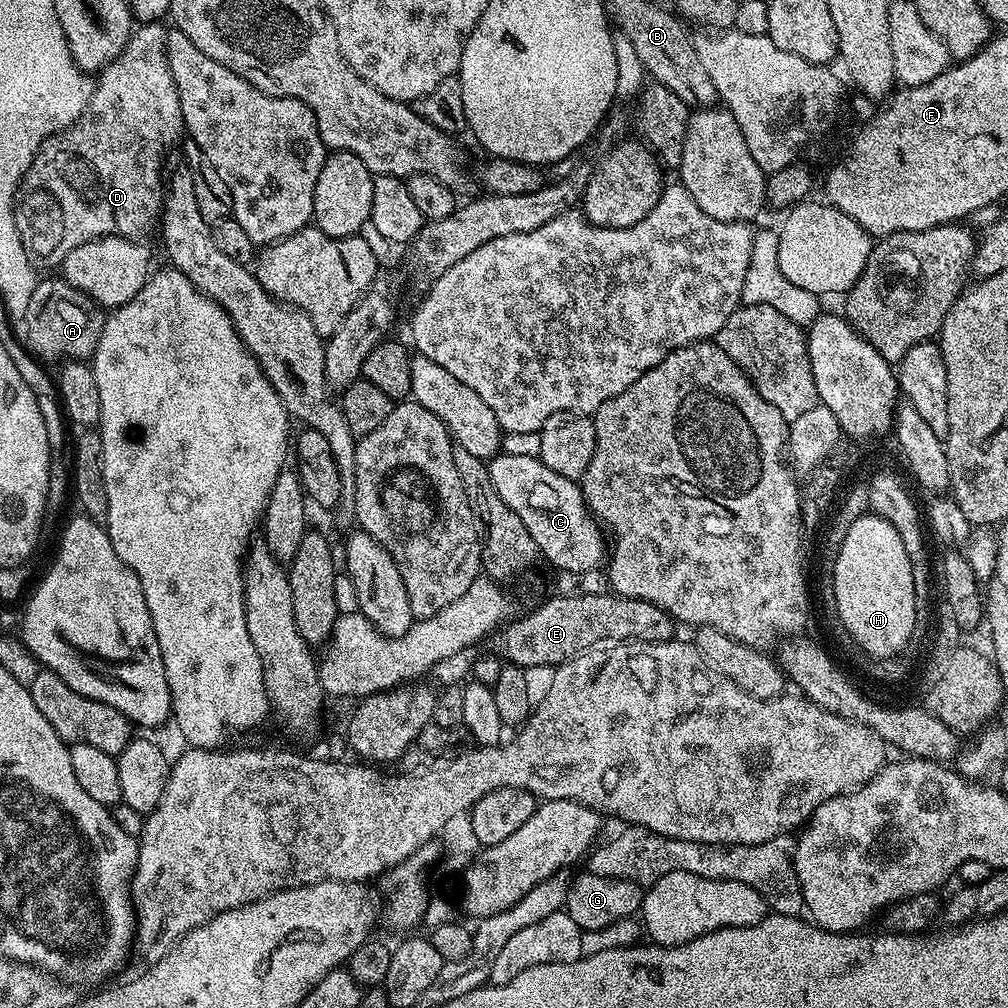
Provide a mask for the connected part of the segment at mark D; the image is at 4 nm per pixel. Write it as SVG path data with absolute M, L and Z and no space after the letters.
M160 22L141 23L133 31L132 37L126 42L122 54L118 56L114 63L109 64L103 72L99 73L92 90L90 102L82 115L69 128L63 128L60 132L55 132L54 135L48 137L44 145L36 151L34 162L28 168L28 173L24 175L24 181L22 181L17 191L12 213L16 219L18 238L22 238L22 246L37 269L59 269L60 263L66 258L66 254L70 254L70 250L78 250L78 246L82 246L86 242L94 242L103 236L140 238L143 237L143 232L148 232L151 228L153 231L159 225L160 210L164 206L164 194L166 191L166 176L163 171L160 173L160 167L164 164L164 151L176 139L179 141L185 135L182 106L180 105L176 83L170 74L170 66L166 58L166 38L168 37L169 29L167 27L163 28L164 26Z

